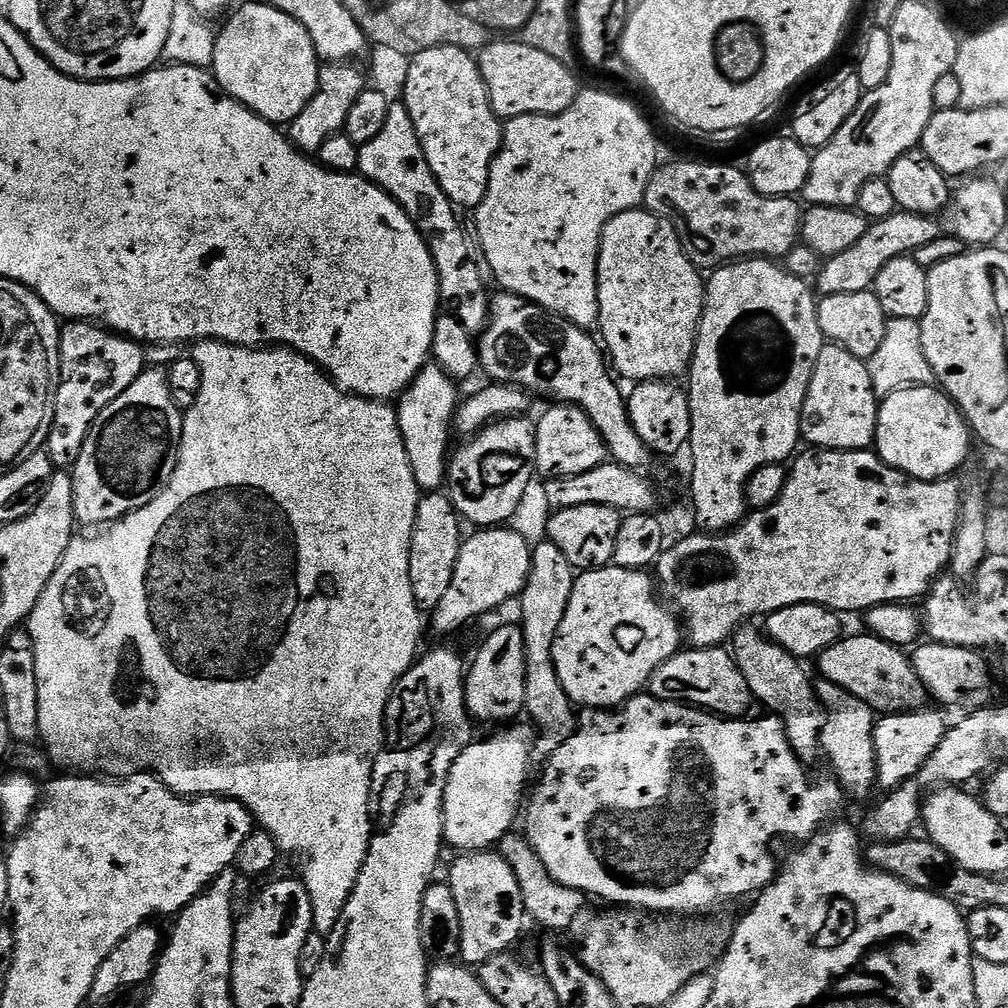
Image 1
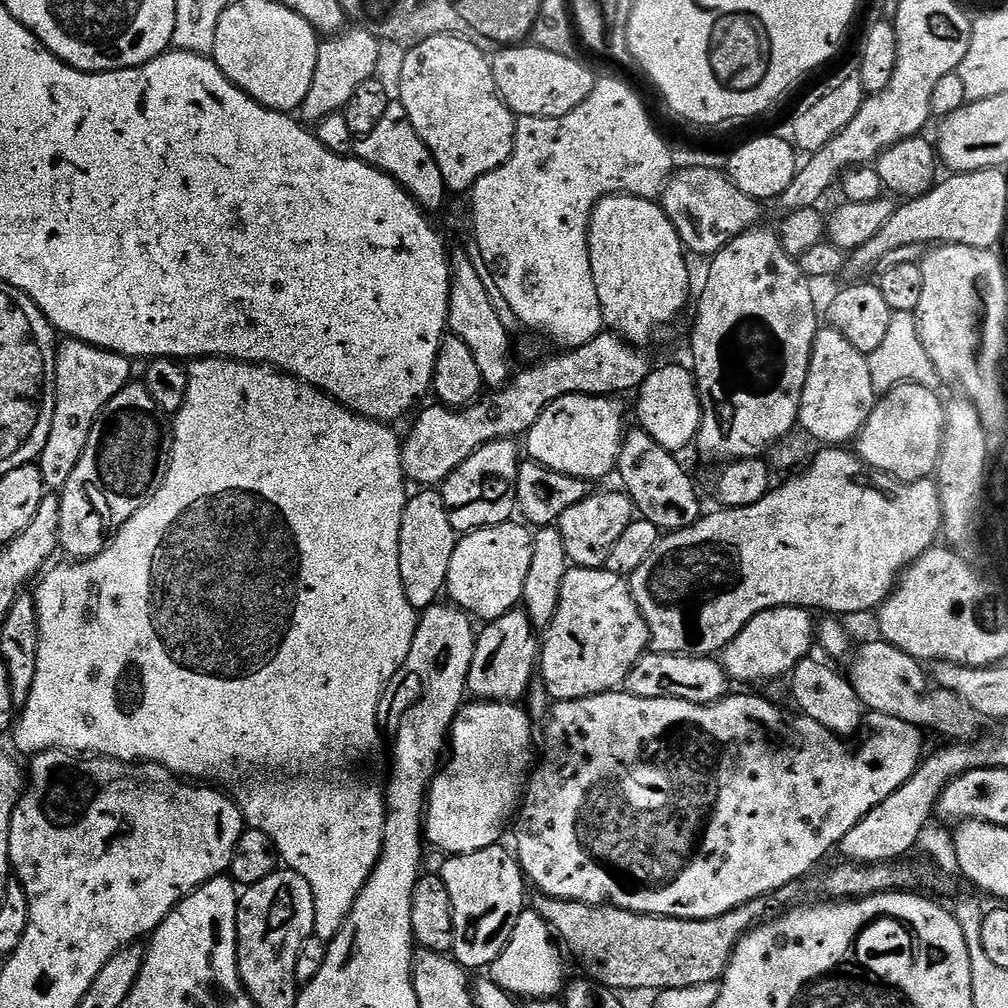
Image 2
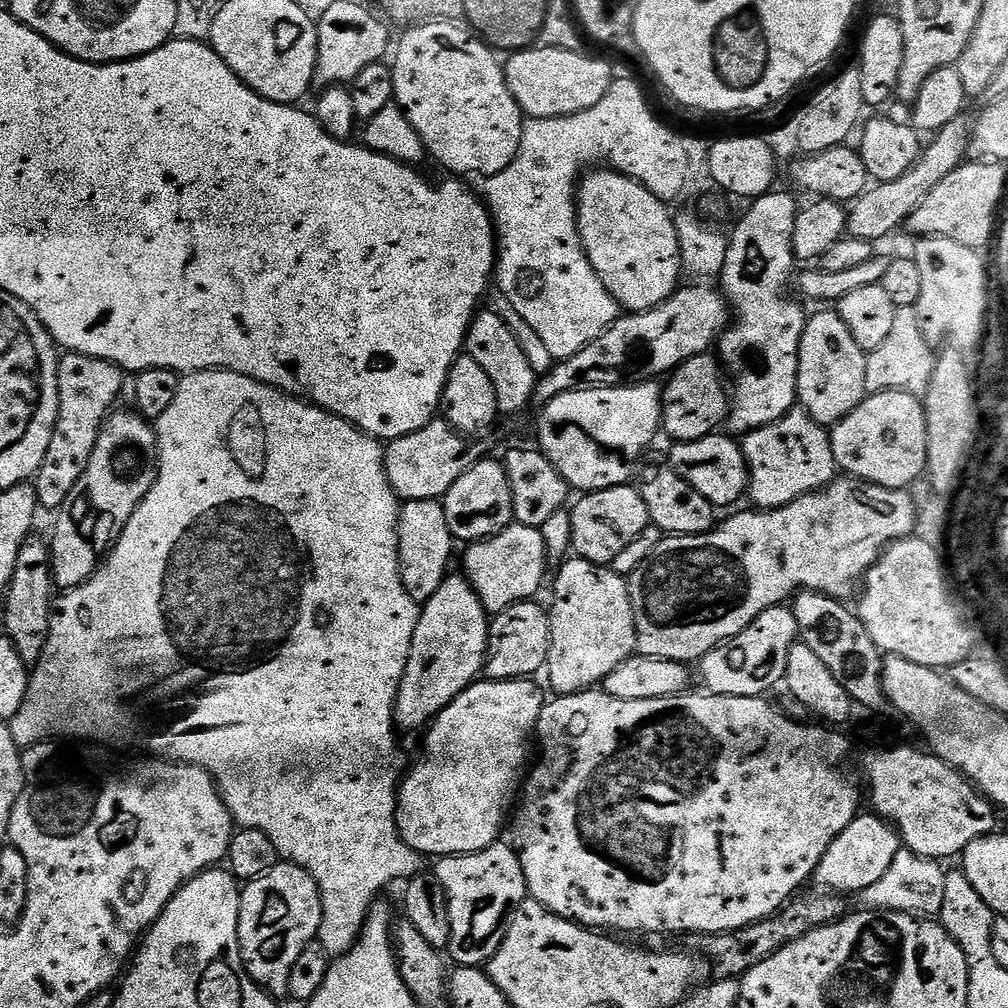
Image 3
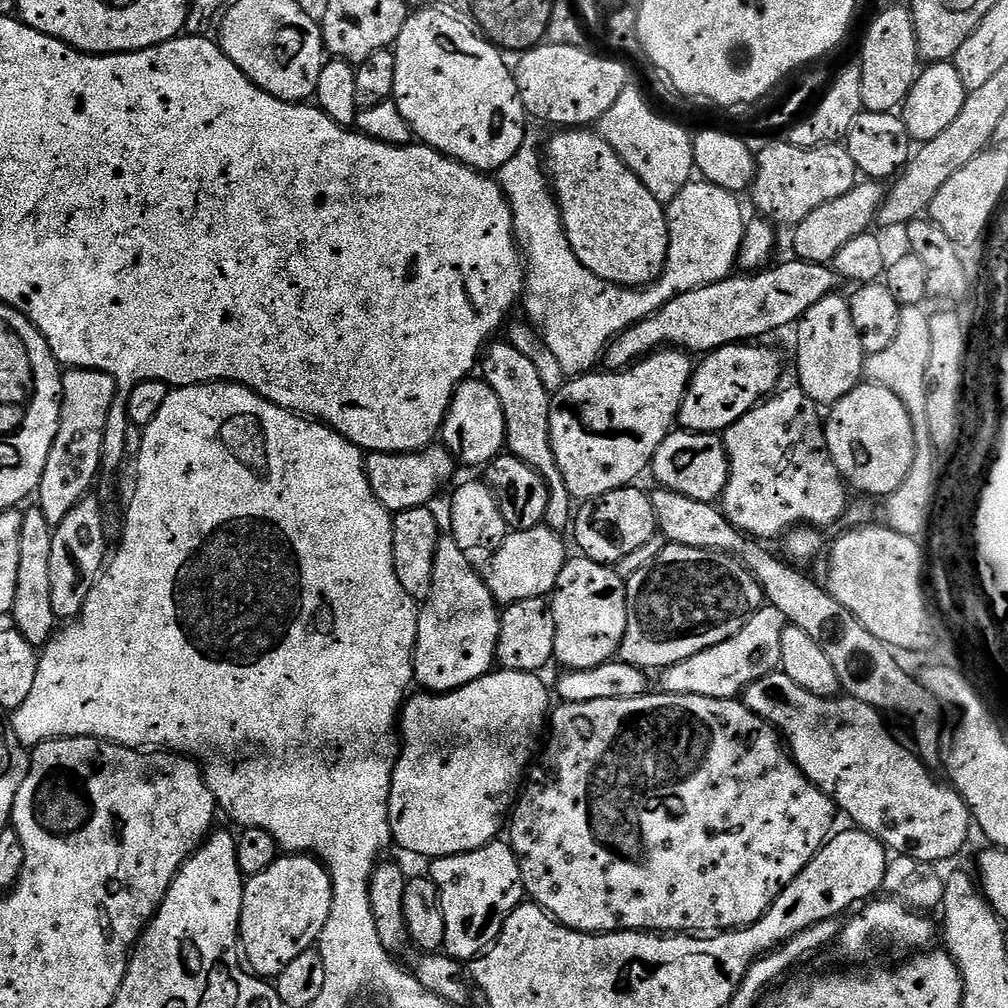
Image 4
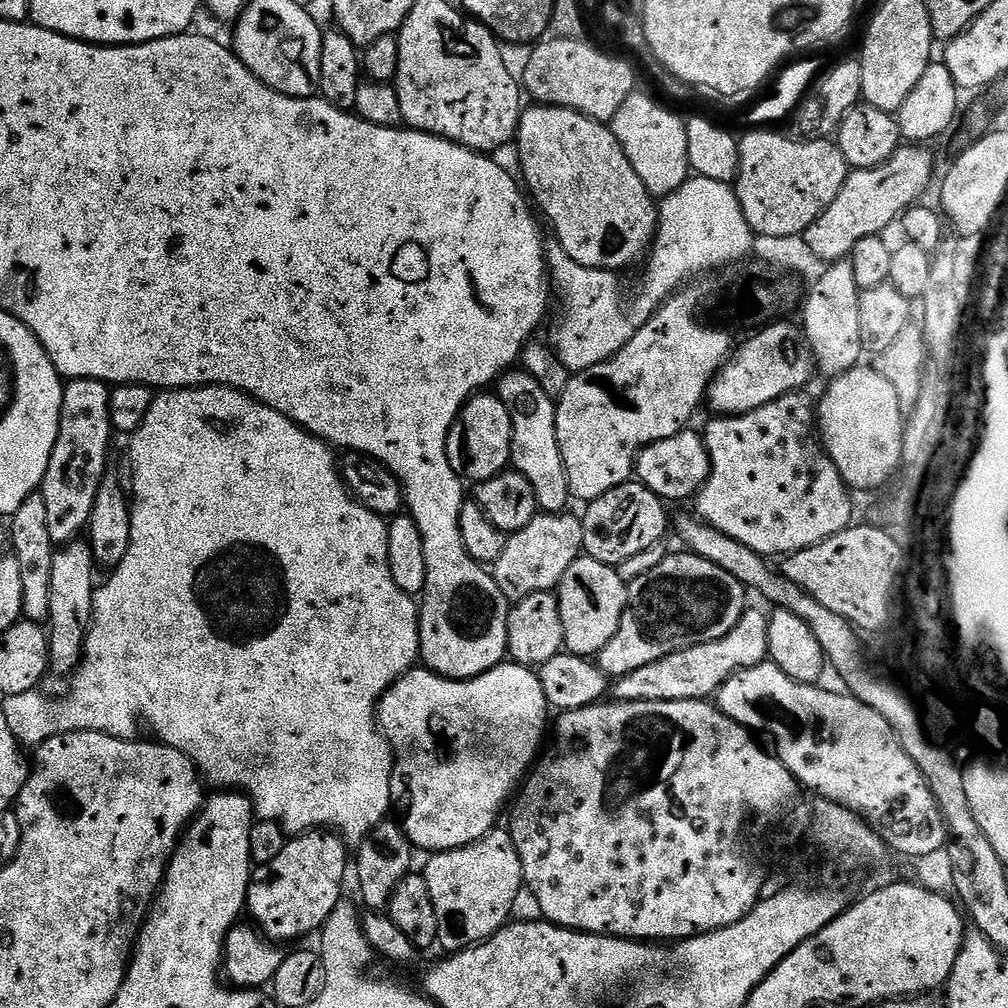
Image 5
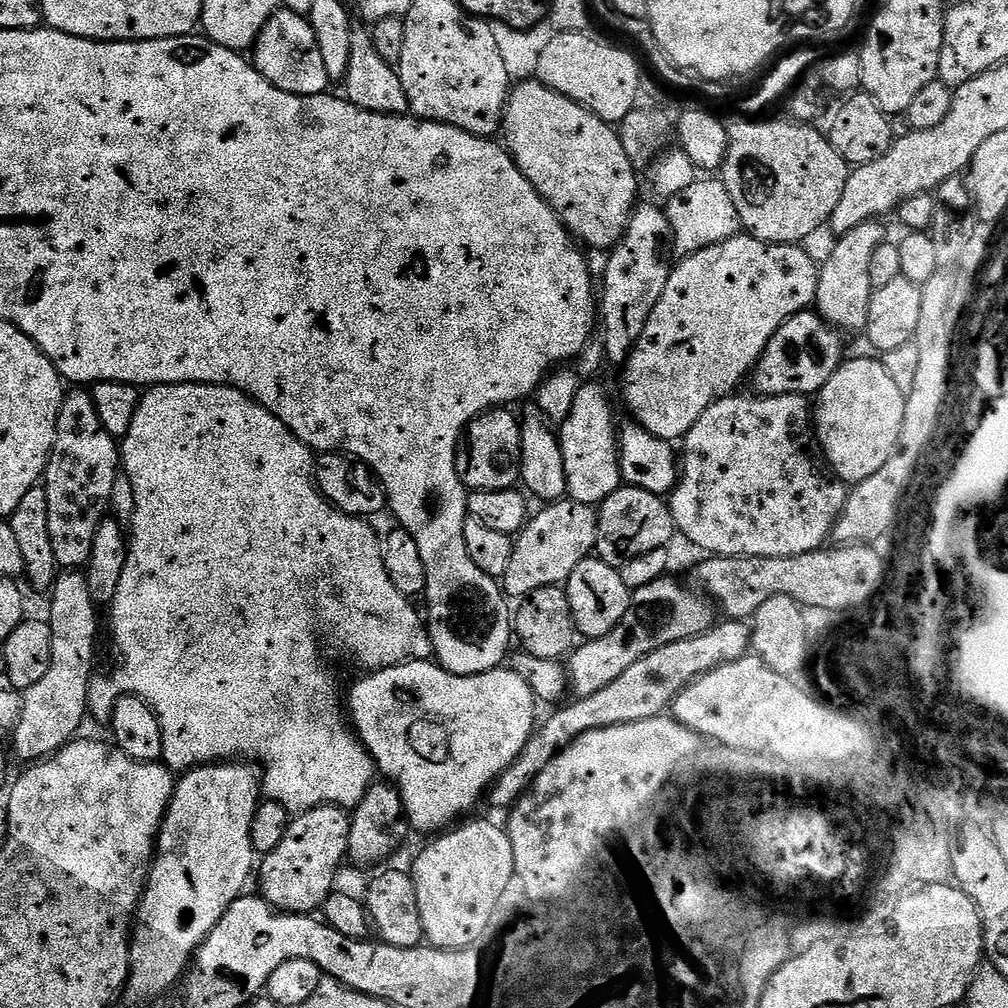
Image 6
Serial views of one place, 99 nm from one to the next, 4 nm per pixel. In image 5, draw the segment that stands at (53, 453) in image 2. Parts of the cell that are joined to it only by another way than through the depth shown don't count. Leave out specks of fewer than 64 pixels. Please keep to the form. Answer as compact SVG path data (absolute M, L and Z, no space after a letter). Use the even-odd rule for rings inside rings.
M82 378L81 380L68 380L64 386L64 397L62 398L62 414L60 415L60 433L58 434L58 442L54 442L54 454L50 454L50 466L44 475L44 483L40 485L39 492L46 498L47 518L50 525L50 538L57 546L63 546L79 541L82 533L89 527L91 511L94 510L94 502L98 495L98 488L102 485L104 473L110 468L108 463L108 443L114 437L114 429L112 419L110 418L110 398L112 397L112 388L103 380L91 380L90 378Z

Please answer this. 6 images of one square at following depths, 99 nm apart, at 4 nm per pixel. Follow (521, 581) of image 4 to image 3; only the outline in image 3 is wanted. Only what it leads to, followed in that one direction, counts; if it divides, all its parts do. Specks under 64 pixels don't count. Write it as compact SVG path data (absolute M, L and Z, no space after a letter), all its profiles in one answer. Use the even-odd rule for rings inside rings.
M513 522L498 535L469 543L467 548L468 553L464 556L462 568L463 575L467 576L472 589L480 596L482 606L489 614L521 604L523 600L539 597L544 575L550 567L548 547L540 529L527 528Z

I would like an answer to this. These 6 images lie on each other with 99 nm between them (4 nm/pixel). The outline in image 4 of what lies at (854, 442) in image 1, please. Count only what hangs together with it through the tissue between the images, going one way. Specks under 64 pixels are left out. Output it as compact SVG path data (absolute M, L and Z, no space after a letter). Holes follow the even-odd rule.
M831 294L815 303L794 328L798 386L821 406L831 406L846 398L864 376L866 353L862 350L862 338L858 338L858 330L854 330L848 300L838 295Z

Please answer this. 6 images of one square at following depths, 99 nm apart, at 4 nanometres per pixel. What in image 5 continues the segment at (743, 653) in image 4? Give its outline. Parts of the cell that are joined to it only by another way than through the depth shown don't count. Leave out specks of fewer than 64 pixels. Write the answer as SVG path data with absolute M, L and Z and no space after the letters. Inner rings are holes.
M749 606L745 608L738 626L730 630L721 640L706 642L698 646L690 646L686 650L678 650L658 662L650 662L650 666L642 666L630 674L619 677L614 684L614 696L617 701L626 702L678 702L679 700L708 700L715 697L729 678L736 672L747 668L753 668L765 663L769 659L768 643L770 642L770 630L768 629L769 613L760 608Z

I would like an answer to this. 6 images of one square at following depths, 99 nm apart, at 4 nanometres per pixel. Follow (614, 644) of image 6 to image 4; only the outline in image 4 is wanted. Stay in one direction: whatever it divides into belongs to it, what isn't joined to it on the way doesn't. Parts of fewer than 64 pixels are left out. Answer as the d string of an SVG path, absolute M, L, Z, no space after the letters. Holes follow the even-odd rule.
M671 542L665 543L662 554L650 566L642 566L638 574L626 581L628 589L628 621L626 634L620 643L619 659L645 670L663 670L682 662L686 658L694 658L694 654L702 654L710 646L718 646L718 642L726 642L765 603L764 592L760 583L731 552L715 552L707 548L698 550L694 546L682 546Z

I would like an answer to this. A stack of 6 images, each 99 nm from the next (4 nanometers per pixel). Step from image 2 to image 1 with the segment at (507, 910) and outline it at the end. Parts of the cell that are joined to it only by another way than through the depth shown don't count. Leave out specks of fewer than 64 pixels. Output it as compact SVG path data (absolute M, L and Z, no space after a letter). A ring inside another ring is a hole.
M496 850L470 852L455 857L446 883L454 890L458 918L462 922L459 959L468 966L479 966L486 958L507 953L526 924L524 899L514 870Z

